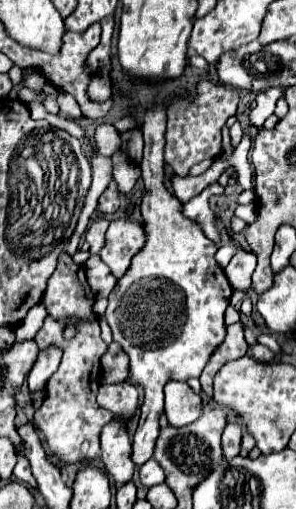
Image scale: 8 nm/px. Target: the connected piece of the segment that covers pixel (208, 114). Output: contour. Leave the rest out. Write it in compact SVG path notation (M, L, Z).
M201 80L197 84L194 100L174 100L167 110L167 134L165 134L165 162L177 176L187 176L189 168L205 158L217 158L221 154L221 128L227 118L235 114L239 104L239 92L223 84Z

